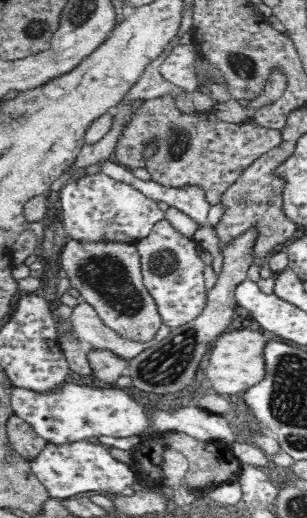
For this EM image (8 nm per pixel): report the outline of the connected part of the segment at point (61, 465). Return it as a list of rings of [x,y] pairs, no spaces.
[[[76,440],[68,444],[54,444],[47,442],[40,454],[30,461],[30,466],[36,478],[48,491],[52,499],[70,499],[80,492],[106,492],[121,494],[122,490],[131,487],[136,480],[136,471],[130,464],[114,459],[108,448],[91,442]]]

